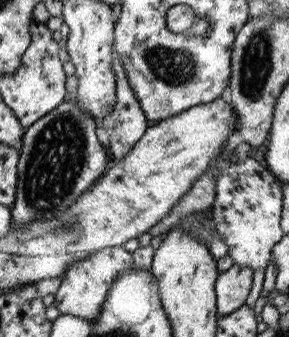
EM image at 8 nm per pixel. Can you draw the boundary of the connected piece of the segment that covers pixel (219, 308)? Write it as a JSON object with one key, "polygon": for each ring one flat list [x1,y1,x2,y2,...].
{"polygon":[[234,264,217,272,214,284,217,319,245,303,251,290,252,274,249,267]]}

